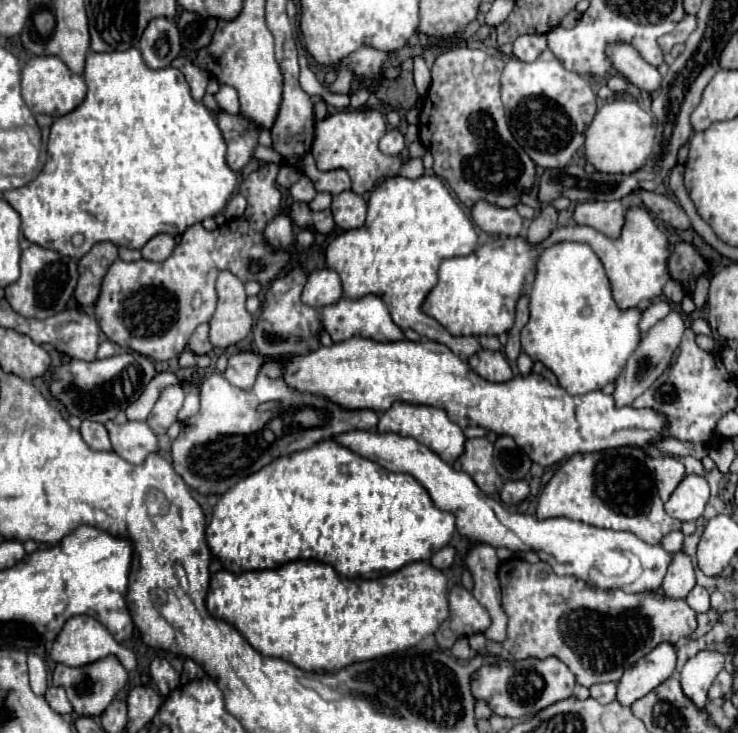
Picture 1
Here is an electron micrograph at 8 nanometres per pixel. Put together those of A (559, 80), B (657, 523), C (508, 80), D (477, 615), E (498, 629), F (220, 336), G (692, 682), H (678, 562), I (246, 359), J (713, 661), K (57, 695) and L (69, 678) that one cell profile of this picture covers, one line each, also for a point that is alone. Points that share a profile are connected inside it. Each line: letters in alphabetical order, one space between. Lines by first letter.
A C
B
D
E
F
G J
H
I
K
L

